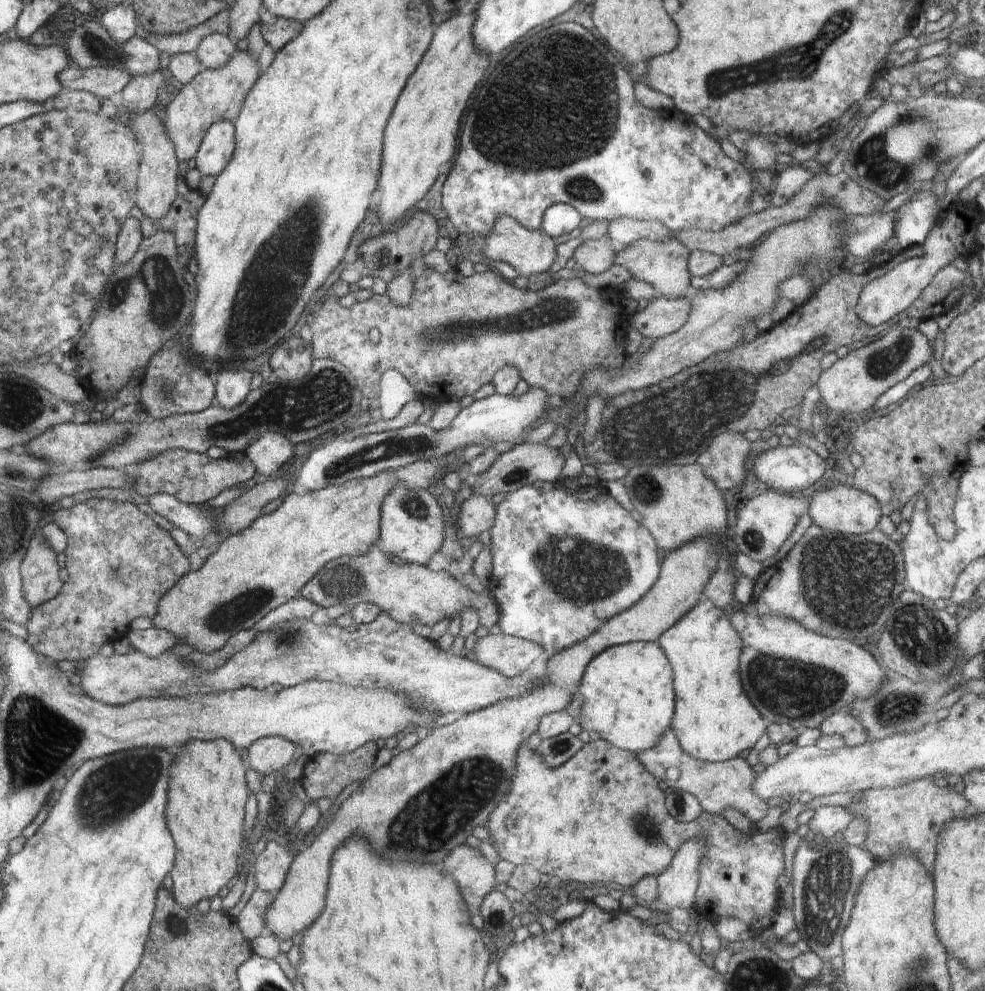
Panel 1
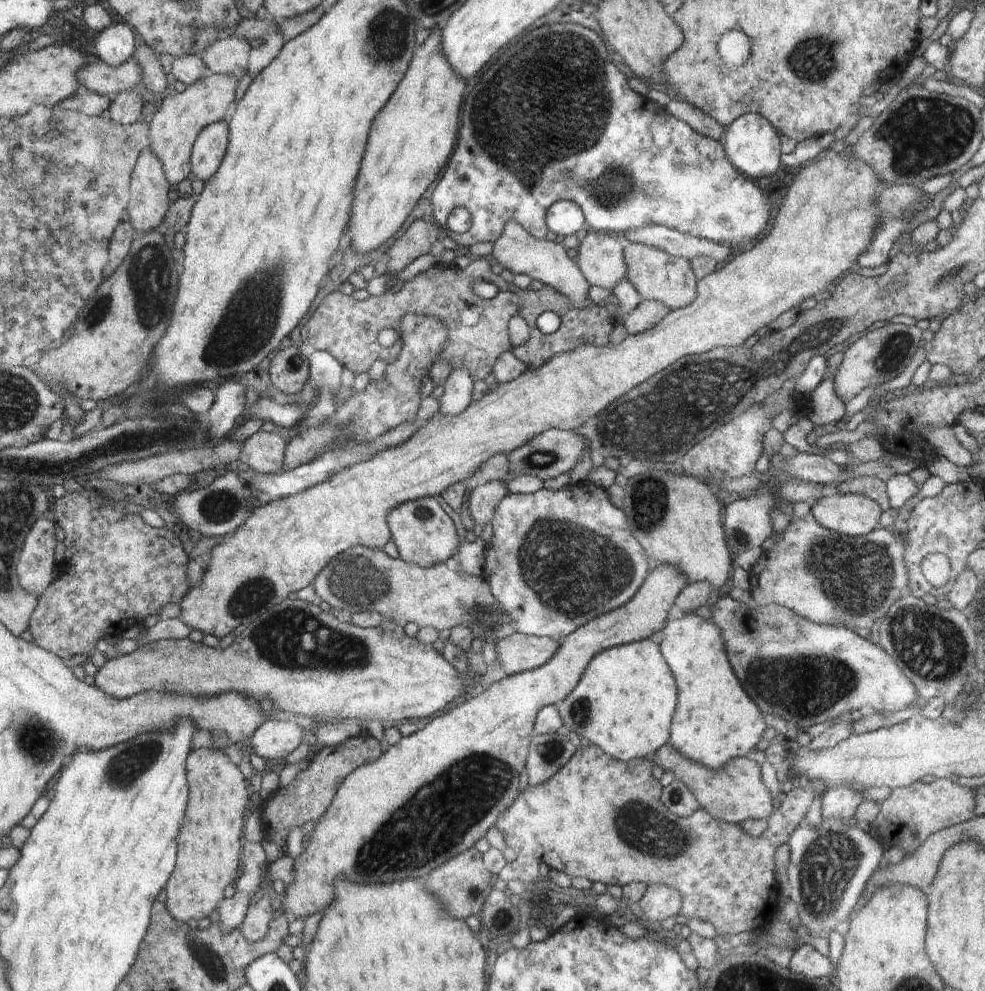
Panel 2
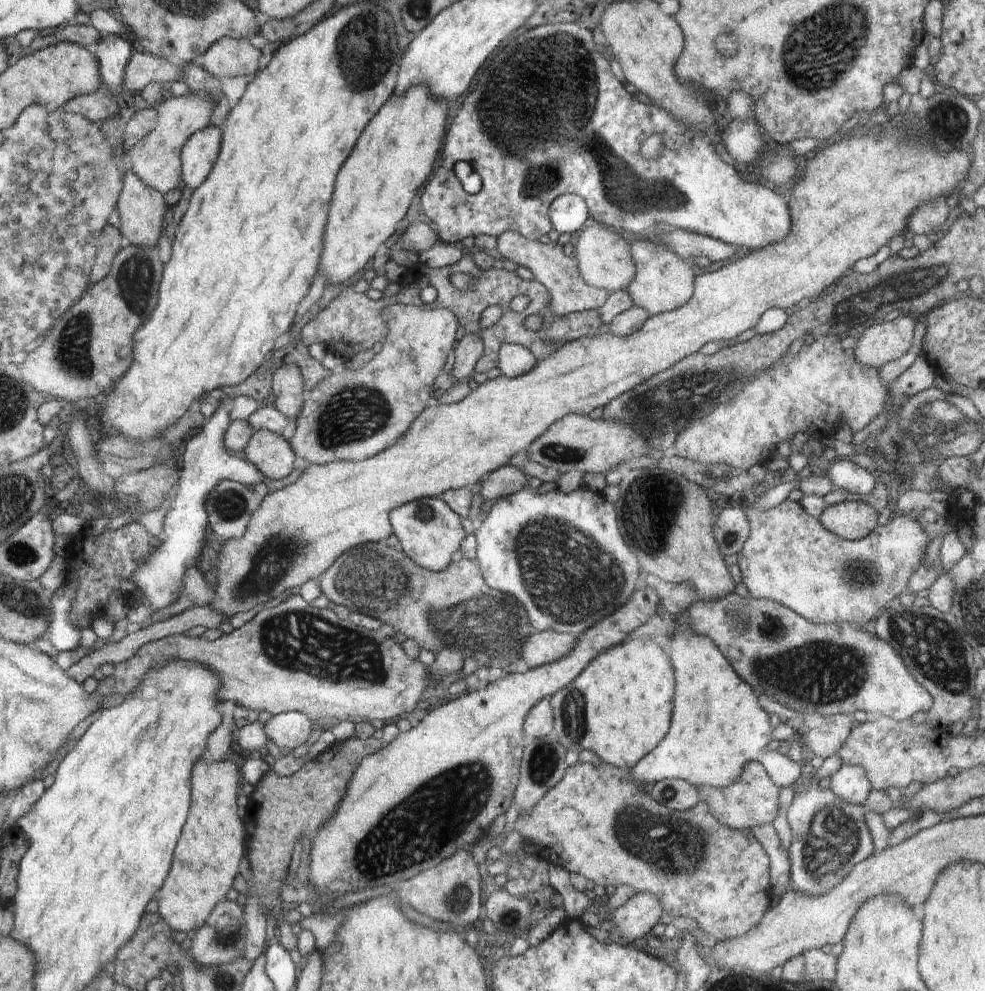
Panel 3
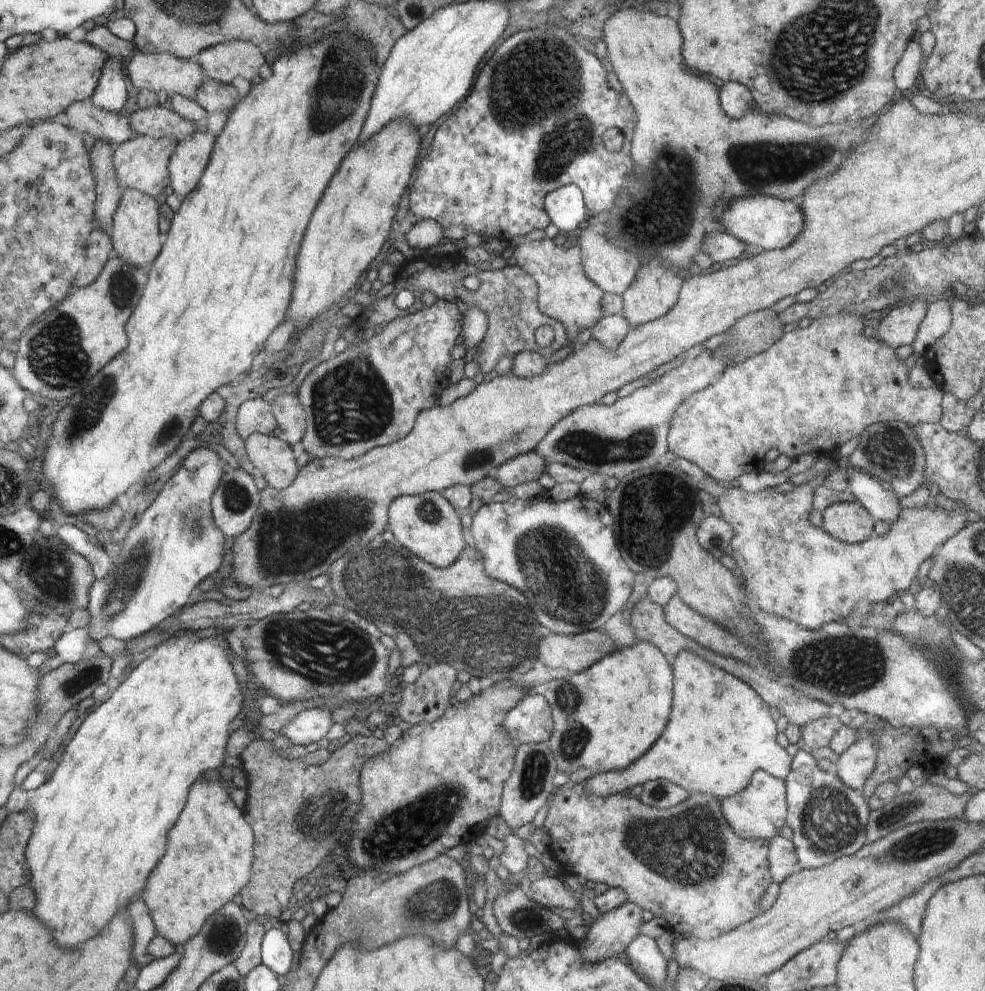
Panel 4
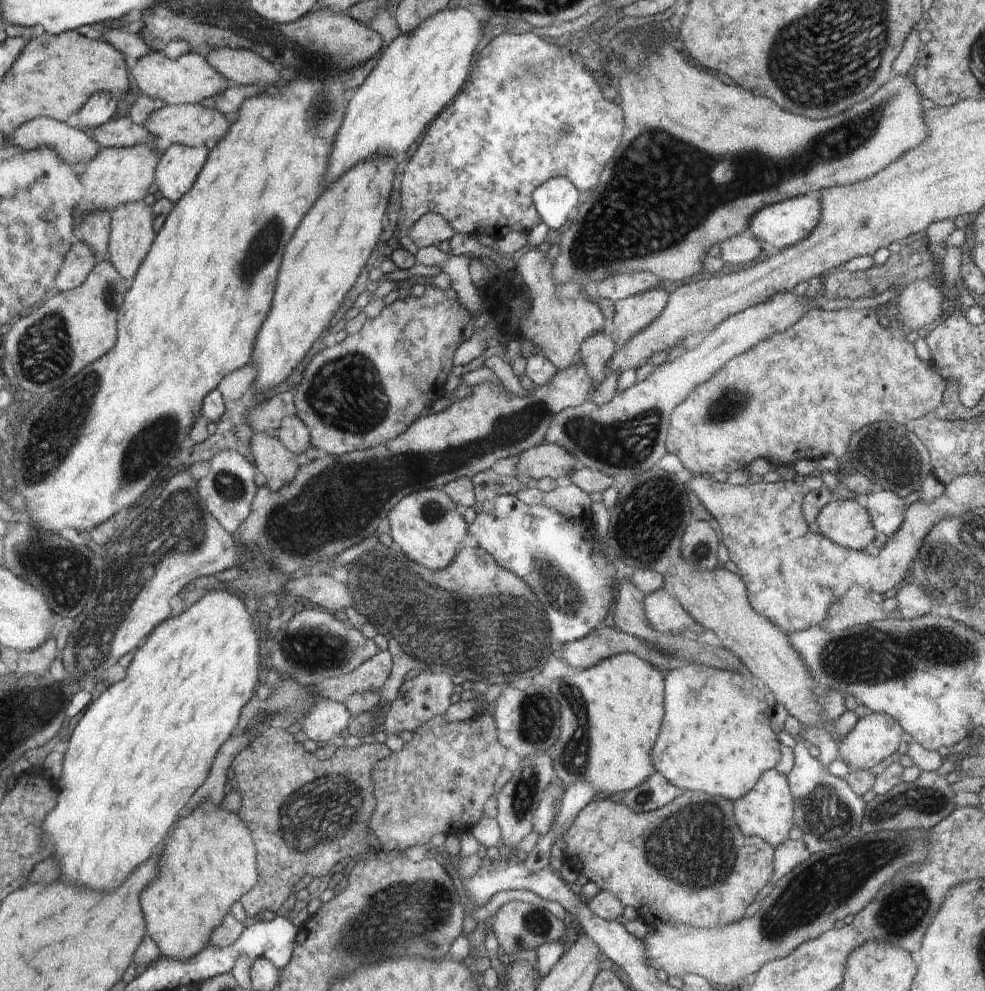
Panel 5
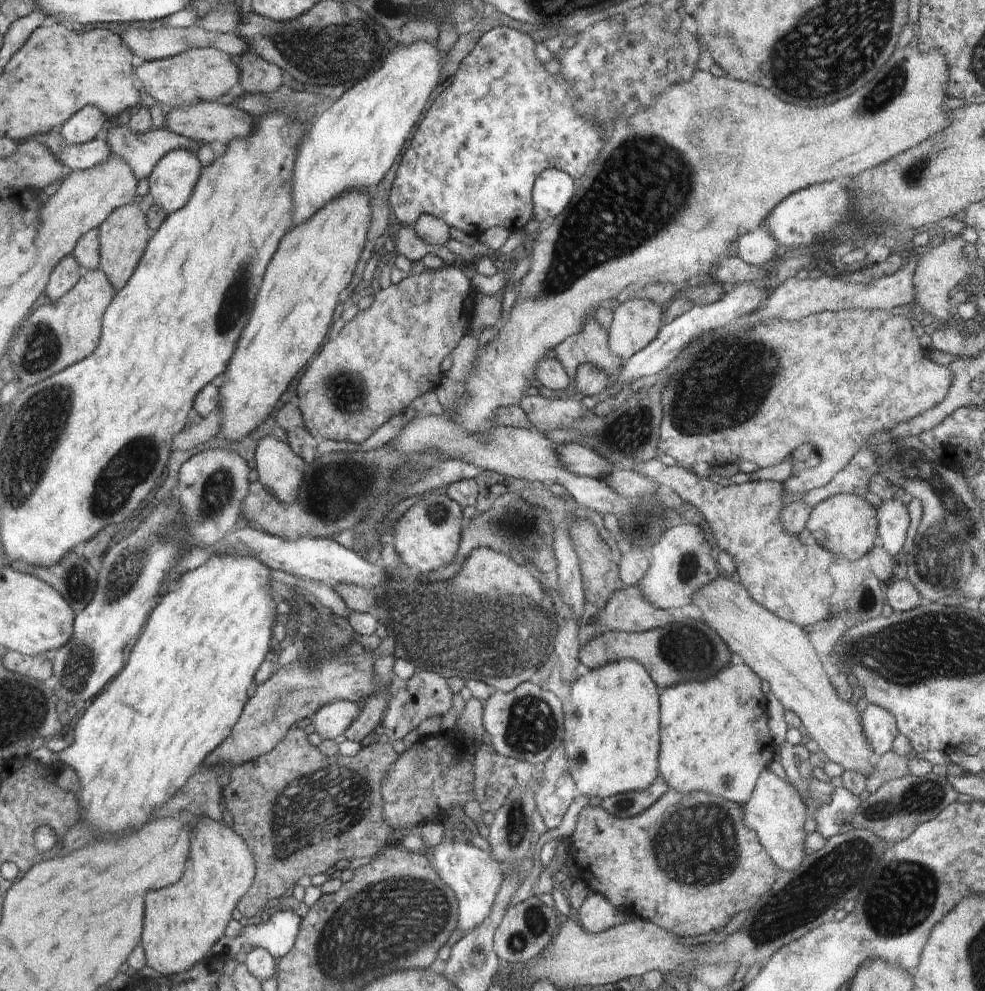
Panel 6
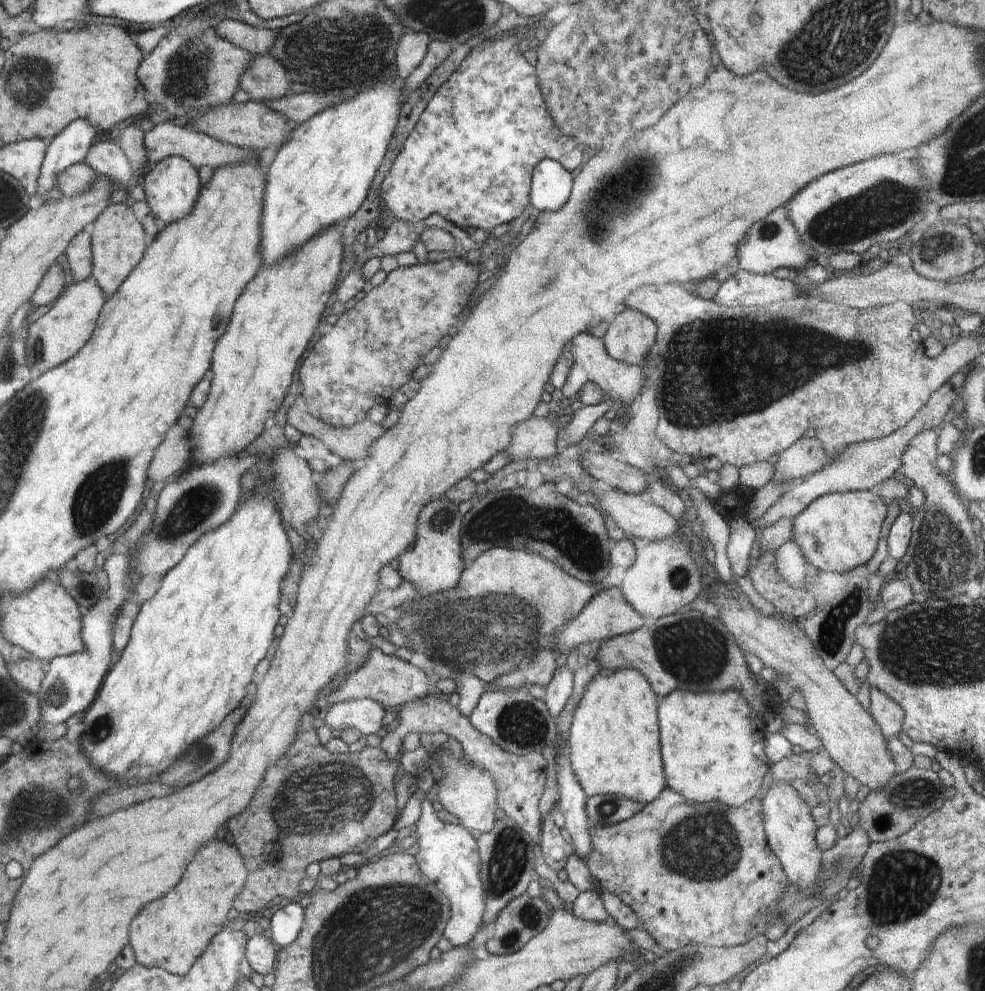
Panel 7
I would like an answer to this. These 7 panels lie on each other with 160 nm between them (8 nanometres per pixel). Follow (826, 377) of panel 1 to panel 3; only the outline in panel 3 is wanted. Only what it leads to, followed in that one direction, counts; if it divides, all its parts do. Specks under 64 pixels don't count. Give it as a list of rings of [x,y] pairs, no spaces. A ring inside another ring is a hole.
[[[902,314],[891,322],[866,328],[856,348],[852,350],[854,358],[866,366],[878,369],[890,360],[898,360],[913,344],[917,322],[913,315]]]

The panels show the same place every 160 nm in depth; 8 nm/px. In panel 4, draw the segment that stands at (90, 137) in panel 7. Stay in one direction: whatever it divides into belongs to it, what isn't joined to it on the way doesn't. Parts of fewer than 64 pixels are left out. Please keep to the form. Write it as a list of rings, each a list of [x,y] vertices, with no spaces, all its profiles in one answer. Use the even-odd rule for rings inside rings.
[[[108,58],[104,72],[101,74],[100,84],[91,97],[92,102],[101,109],[118,112],[126,104],[126,82],[122,76],[124,62]]]

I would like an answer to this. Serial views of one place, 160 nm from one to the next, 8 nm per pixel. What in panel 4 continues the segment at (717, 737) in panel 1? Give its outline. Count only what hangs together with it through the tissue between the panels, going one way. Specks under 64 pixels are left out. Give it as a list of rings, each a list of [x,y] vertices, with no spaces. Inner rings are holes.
[[[683,650],[682,652],[679,652],[671,667],[673,670],[673,699],[671,704],[671,713],[669,714],[669,719],[664,732],[660,735],[660,738],[658,738],[658,740],[654,742],[654,744],[628,768],[625,768],[624,770],[608,771],[605,773],[596,773],[594,776],[586,780],[584,784],[587,793],[590,793],[591,796],[598,794],[607,796],[614,793],[626,792],[626,790],[634,788],[637,784],[644,786],[648,781],[662,779],[677,784],[690,795],[696,792],[708,793],[713,794],[716,798],[722,800],[723,798],[741,793],[742,790],[748,786],[754,771],[758,769],[765,770],[768,774],[784,781],[790,772],[792,758],[788,755],[786,749],[776,741],[776,735],[778,733],[776,731],[776,723],[770,715],[769,706],[764,702],[764,700],[762,700],[762,697],[749,684],[742,682],[742,679],[736,678],[733,674],[722,670],[720,667],[714,666],[714,663],[711,663],[708,659],[702,658],[694,651]]]

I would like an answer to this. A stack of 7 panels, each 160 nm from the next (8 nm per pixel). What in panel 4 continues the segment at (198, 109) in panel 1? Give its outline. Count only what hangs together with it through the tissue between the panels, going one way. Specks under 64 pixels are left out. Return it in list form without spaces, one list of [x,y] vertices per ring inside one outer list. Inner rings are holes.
[[[135,135],[125,140],[114,149],[113,165],[119,180],[119,187],[144,191],[147,195],[156,196],[166,186],[171,184],[169,178],[169,162],[177,148],[177,140],[174,137],[154,138],[144,135]]]

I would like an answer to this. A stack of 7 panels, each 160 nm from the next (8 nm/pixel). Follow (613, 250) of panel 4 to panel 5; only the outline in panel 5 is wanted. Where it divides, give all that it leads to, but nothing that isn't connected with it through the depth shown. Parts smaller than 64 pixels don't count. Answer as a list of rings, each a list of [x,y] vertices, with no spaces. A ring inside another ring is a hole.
[[[651,272],[610,274],[596,284],[598,297],[610,299],[612,302],[658,287],[662,287],[660,279]]]

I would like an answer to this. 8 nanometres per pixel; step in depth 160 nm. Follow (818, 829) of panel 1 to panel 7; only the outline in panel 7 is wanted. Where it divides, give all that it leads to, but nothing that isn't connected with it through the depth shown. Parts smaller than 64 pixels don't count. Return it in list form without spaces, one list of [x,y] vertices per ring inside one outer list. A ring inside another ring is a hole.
[[[874,687],[870,689],[870,707],[868,712],[878,724],[887,742],[891,736],[897,736],[903,730],[905,714],[902,707],[899,707],[894,702],[894,699],[887,697],[881,690]]]

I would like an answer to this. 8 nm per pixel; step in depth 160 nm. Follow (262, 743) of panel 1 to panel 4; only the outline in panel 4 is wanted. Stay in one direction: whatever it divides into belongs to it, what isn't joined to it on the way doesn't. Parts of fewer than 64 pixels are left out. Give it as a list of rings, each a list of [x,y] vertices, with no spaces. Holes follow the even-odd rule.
[[[314,707],[300,711],[282,730],[292,744],[318,742],[330,728],[332,709]]]

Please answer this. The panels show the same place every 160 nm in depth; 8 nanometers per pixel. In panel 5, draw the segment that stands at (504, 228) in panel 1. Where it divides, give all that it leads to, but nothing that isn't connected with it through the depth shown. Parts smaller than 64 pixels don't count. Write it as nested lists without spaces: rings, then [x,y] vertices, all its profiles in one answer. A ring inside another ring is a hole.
[[[527,247],[517,258],[517,270],[527,284],[531,299],[531,314],[523,321],[520,332],[524,339],[531,340],[537,351],[544,355],[557,371],[567,369],[578,360],[582,341],[604,330],[606,319],[597,298],[591,297],[586,287],[577,282],[557,285],[553,281],[553,262],[545,253]]]

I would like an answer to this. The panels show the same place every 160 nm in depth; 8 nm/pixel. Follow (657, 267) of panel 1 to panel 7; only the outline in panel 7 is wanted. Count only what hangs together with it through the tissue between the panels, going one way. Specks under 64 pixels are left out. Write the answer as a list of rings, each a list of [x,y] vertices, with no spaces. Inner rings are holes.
[[[628,307],[612,319],[603,341],[614,360],[640,367],[655,345],[656,335],[654,320]]]

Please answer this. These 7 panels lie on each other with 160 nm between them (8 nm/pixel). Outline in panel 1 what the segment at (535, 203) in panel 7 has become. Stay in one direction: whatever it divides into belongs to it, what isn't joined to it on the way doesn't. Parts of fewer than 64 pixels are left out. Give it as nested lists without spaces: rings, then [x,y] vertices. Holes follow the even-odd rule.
[[[554,203],[543,213],[541,228],[550,238],[570,234],[582,222],[583,216],[568,203]]]

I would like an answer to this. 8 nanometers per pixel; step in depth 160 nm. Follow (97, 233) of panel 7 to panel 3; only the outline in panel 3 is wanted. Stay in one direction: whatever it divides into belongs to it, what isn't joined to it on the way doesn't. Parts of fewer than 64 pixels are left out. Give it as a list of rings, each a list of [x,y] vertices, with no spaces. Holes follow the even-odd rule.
[[[128,168],[124,176],[124,189],[121,191],[121,197],[118,198],[118,214],[120,215],[118,230],[124,242],[134,246],[156,246],[162,234],[164,212],[166,212],[166,202],[161,192],[146,186],[146,183]]]

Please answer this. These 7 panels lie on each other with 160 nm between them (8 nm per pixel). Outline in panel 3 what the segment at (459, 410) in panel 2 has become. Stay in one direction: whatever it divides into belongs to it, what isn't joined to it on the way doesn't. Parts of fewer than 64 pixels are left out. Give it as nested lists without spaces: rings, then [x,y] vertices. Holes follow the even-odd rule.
[[[464,335],[458,346],[455,346],[455,362],[449,373],[455,384],[464,382],[473,376],[475,364],[483,353],[483,342],[478,335]]]

